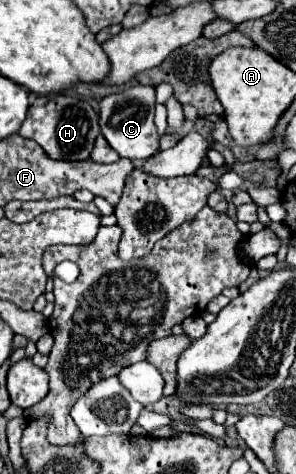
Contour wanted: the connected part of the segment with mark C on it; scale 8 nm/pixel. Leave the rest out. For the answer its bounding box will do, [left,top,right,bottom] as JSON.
[100,86,158,160]

